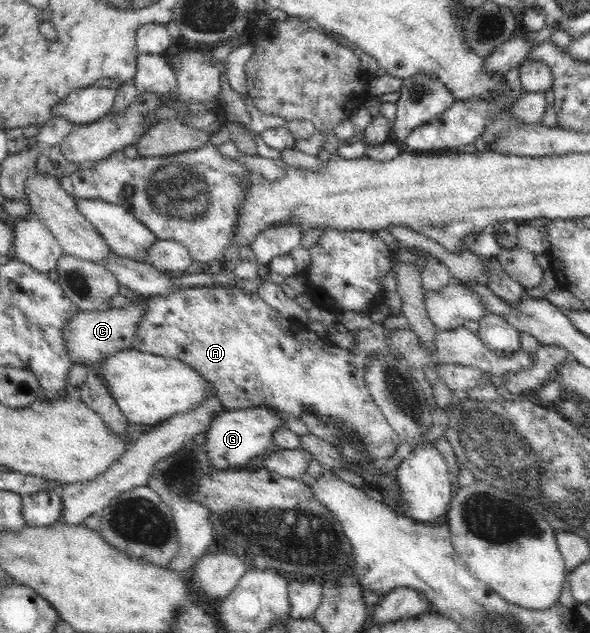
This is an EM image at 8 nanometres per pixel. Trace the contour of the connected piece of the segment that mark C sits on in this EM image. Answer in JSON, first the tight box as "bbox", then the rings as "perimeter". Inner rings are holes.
{"bbox":[61,297,147,367],"perimeter":[[[142,297],[137,301],[129,301],[123,308],[111,307],[110,310],[79,311],[61,332],[70,361],[74,365],[82,364],[88,367],[100,362],[110,353],[132,349],[133,334],[146,307],[147,299]]]}

